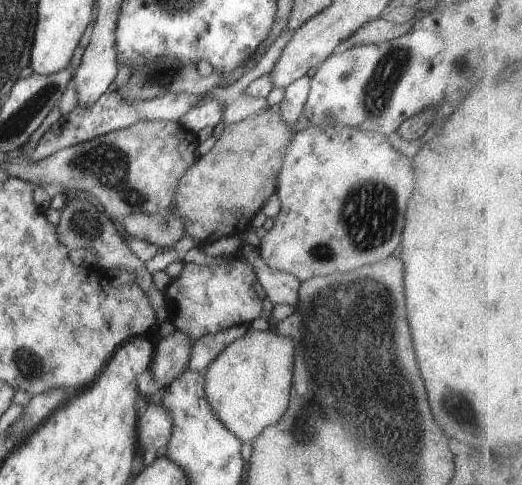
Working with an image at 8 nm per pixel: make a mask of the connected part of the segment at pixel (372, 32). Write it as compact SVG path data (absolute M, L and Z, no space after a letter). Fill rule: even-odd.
M374 19L368 24L358 28L350 38L343 40L335 48L334 53L342 53L353 46L364 46L378 44L382 40L384 42L398 38L400 34L408 32L408 29L413 25L414 20L397 23L393 20Z

